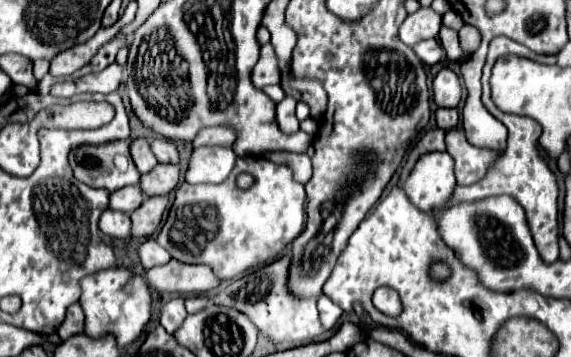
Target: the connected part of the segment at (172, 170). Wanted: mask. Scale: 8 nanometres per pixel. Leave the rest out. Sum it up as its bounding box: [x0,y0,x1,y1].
[139,165,179,197]

